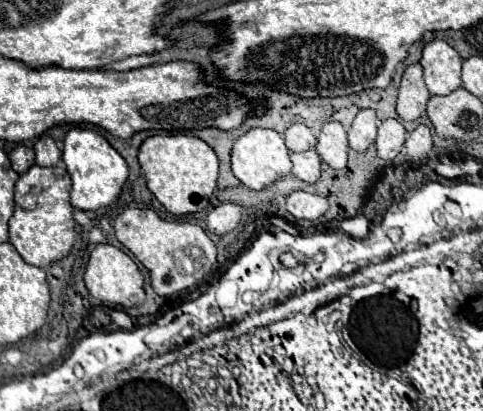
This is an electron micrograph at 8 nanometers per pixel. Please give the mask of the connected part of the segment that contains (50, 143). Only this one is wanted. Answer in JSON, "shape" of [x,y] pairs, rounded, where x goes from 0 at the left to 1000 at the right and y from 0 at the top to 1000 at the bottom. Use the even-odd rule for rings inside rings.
{"shape":[[[85,328],[72,348],[72,397],[89,406],[110,406],[126,397],[126,367],[118,363],[110,333]]]}

